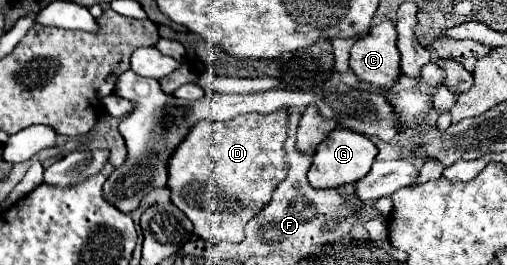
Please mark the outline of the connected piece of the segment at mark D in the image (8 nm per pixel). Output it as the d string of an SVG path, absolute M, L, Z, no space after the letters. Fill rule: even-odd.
M276 110L266 116L242 114L223 122L202 120L188 130L186 138L168 160L166 186L170 188L172 204L192 220L198 236L208 242L244 240L246 222L270 202L274 188L286 178L286 130L286 110ZM192 186L194 190L196 186L212 186L216 198L210 198L210 194L196 194Z

